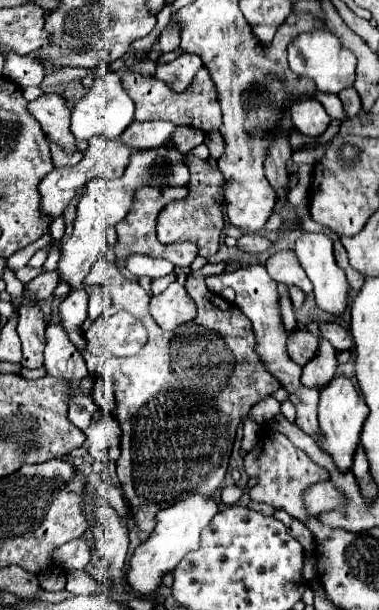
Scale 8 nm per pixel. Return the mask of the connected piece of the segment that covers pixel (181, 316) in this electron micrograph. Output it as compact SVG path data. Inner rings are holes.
M175 281L163 293L151 297L151 315L161 329L169 331L195 317L195 303L185 287Z

